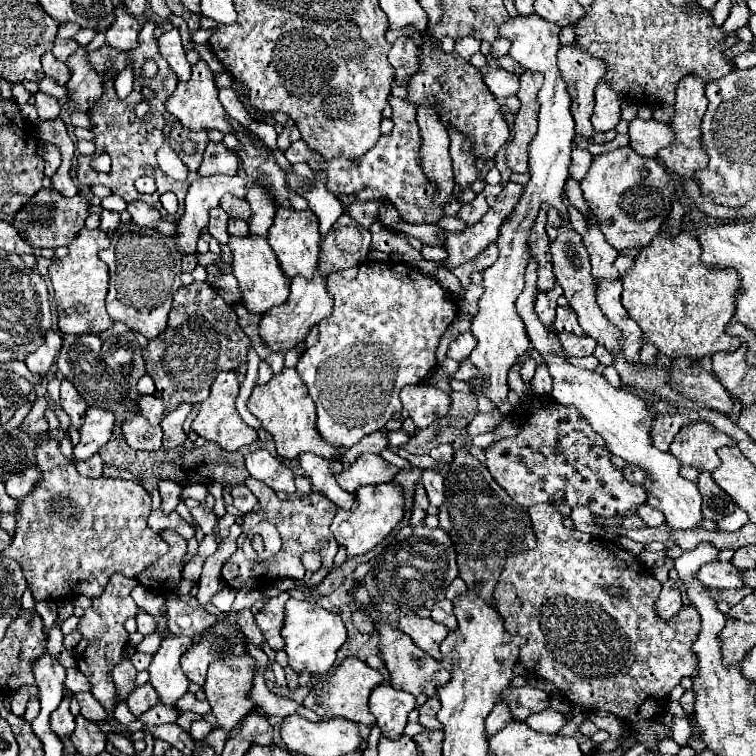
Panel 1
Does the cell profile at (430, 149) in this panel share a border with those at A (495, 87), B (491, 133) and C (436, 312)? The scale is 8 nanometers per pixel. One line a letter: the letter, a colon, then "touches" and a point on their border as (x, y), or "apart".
A: apart
B: touches (437, 111)
C: apart

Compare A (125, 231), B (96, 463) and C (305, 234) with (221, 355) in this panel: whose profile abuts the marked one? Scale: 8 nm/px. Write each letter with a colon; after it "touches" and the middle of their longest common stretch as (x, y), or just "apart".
A: touches (168, 314)
B: apart
C: apart

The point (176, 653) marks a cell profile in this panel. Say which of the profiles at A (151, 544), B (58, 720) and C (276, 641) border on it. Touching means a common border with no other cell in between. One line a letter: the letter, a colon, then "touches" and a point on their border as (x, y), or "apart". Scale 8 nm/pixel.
A: apart
B: apart
C: apart

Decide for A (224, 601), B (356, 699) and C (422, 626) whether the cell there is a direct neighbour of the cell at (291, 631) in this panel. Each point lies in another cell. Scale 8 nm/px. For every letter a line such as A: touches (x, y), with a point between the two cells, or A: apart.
A: apart
B: touches (323, 672)
C: apart

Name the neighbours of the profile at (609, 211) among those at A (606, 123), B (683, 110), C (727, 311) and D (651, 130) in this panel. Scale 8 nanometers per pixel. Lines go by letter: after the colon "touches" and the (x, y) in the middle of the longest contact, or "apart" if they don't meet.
A: apart
B: touches (663, 165)
C: touches (652, 239)
D: touches (639, 153)

